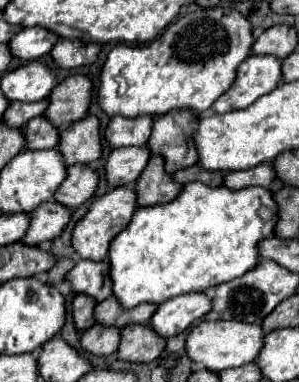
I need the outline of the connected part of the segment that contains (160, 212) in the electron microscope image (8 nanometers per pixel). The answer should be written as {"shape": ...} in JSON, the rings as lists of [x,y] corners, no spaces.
{"shape":[[[200,181],[184,185],[182,193],[162,205],[138,207],[130,225],[112,241],[110,245],[110,275],[112,291],[120,299],[124,309],[132,309],[138,303],[162,303],[170,297],[206,291],[208,287],[226,283],[230,279],[242,277],[246,271],[258,265],[258,243],[274,235],[278,223],[278,203],[272,191],[264,187],[244,187],[232,191],[224,185],[208,187]]]}

